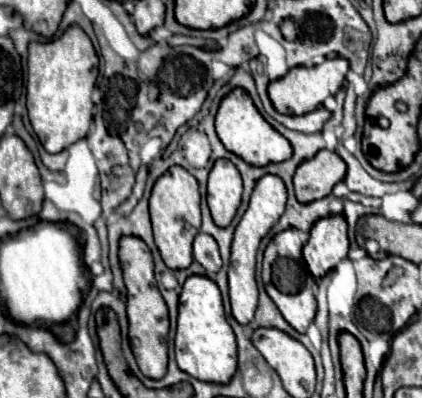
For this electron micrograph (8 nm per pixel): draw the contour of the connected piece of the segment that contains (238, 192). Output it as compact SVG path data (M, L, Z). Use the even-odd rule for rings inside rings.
M220 160L208 176L208 206L216 226L230 226L242 200L242 178L230 160Z

